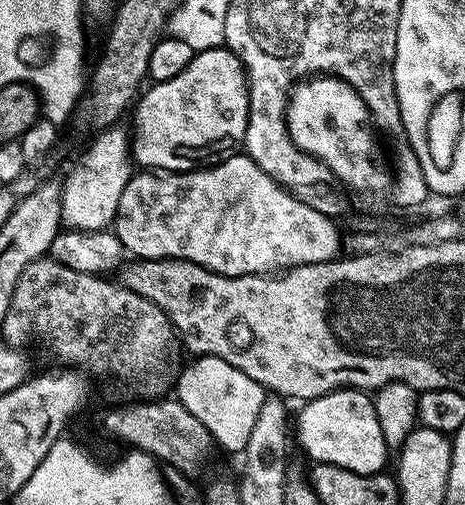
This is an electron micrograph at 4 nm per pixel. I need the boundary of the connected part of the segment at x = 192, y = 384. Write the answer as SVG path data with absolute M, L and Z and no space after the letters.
M200 355L196 357L175 382L175 398L191 416L201 421L211 434L212 441L235 454L242 450L249 442L253 425L256 424L261 404L267 397L263 386L250 380L249 376L240 369L221 360L220 357Z

